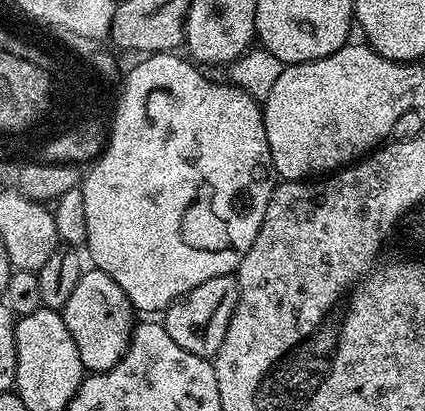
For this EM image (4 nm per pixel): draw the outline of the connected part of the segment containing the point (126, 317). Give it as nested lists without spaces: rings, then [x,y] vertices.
[[[93,267],[82,272],[79,283],[75,283],[75,291],[67,299],[63,316],[67,331],[73,336],[73,341],[77,345],[77,350],[81,356],[81,364],[89,371],[104,371],[113,368],[121,360],[127,346],[131,341],[131,330],[134,328],[135,310],[129,303],[129,297],[119,286],[112,281],[102,269]]]

